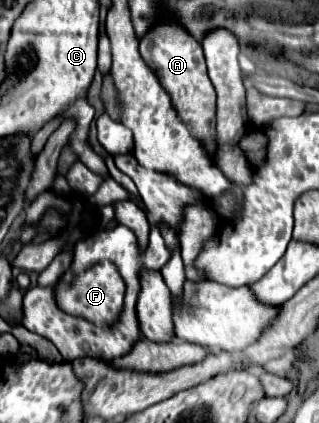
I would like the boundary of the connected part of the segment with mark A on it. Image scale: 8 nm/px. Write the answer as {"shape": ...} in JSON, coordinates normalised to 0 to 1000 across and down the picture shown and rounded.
{"shape":[[[492,57],[467,85],[448,85],[436,95],[436,123],[455,151],[492,170],[492,184],[505,189],[517,217],[542,227],[542,251],[555,255],[555,274],[605,303],[605,317],[618,331],[643,331],[643,350],[655,359],[680,355],[680,326],[674,326],[674,208],[649,180],[643,135],[630,104],[592,85],[592,76],[567,76],[555,57]]]}

